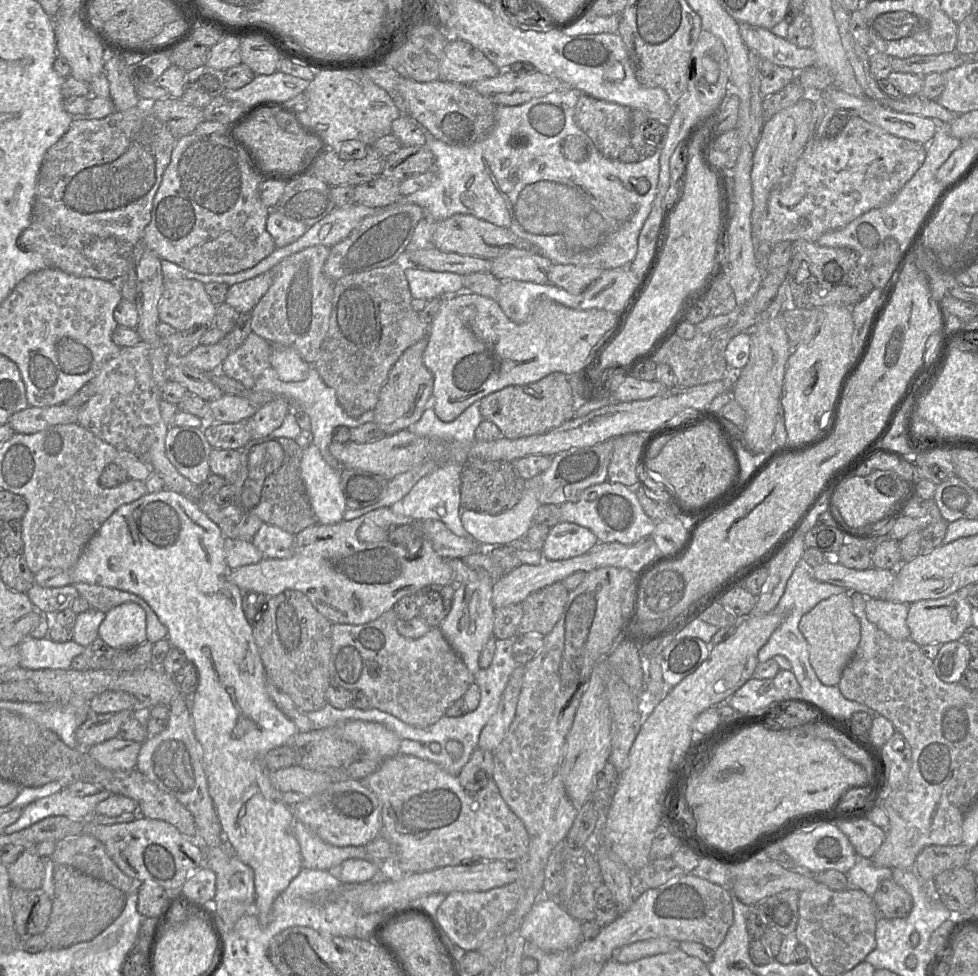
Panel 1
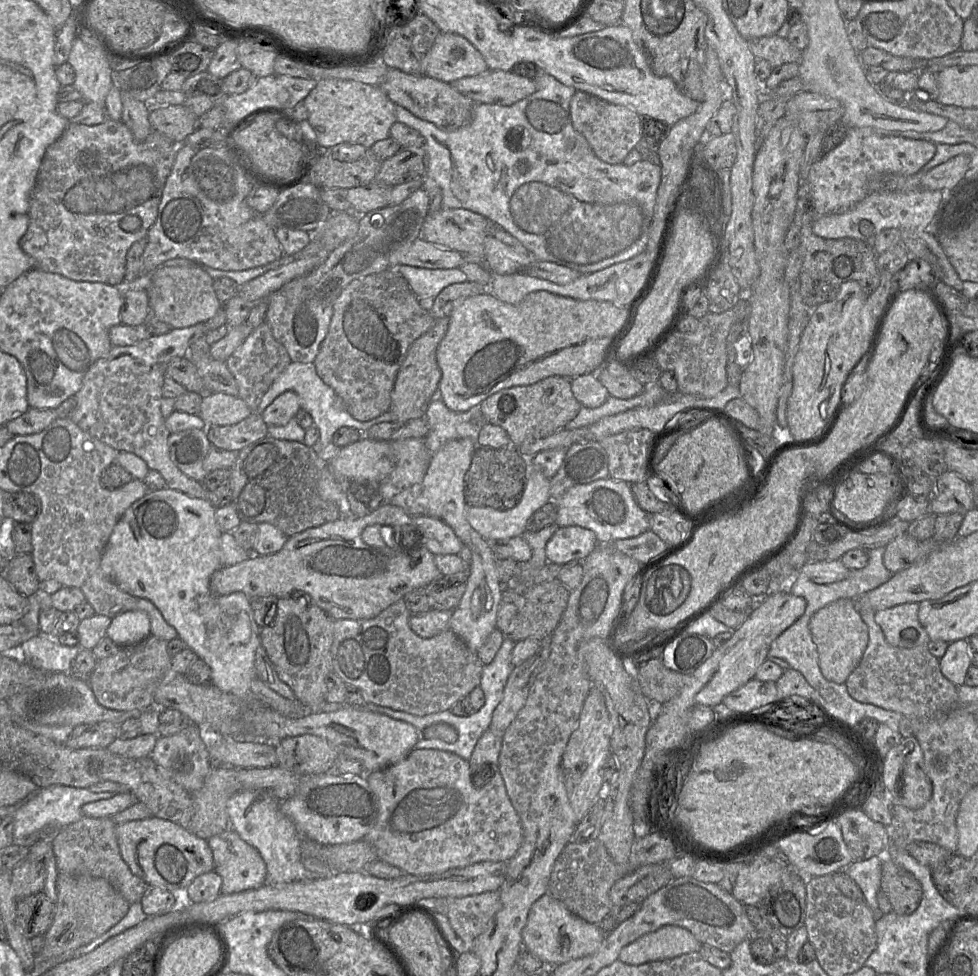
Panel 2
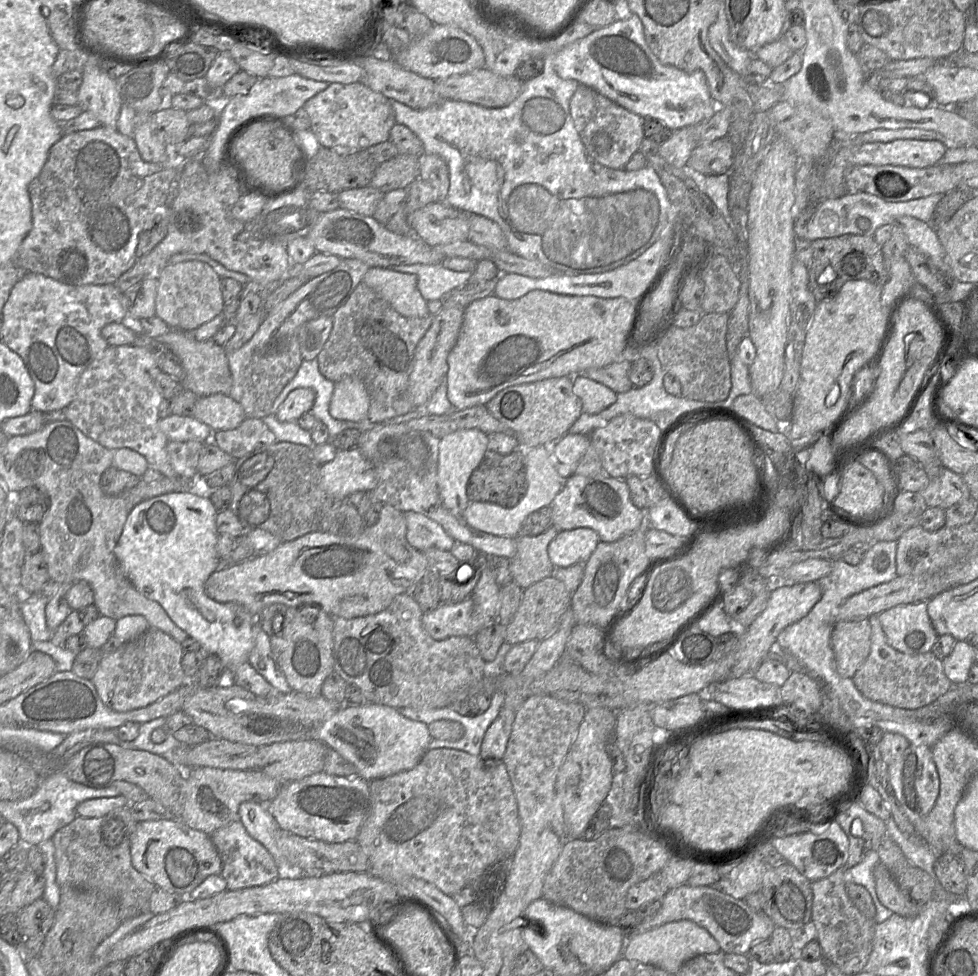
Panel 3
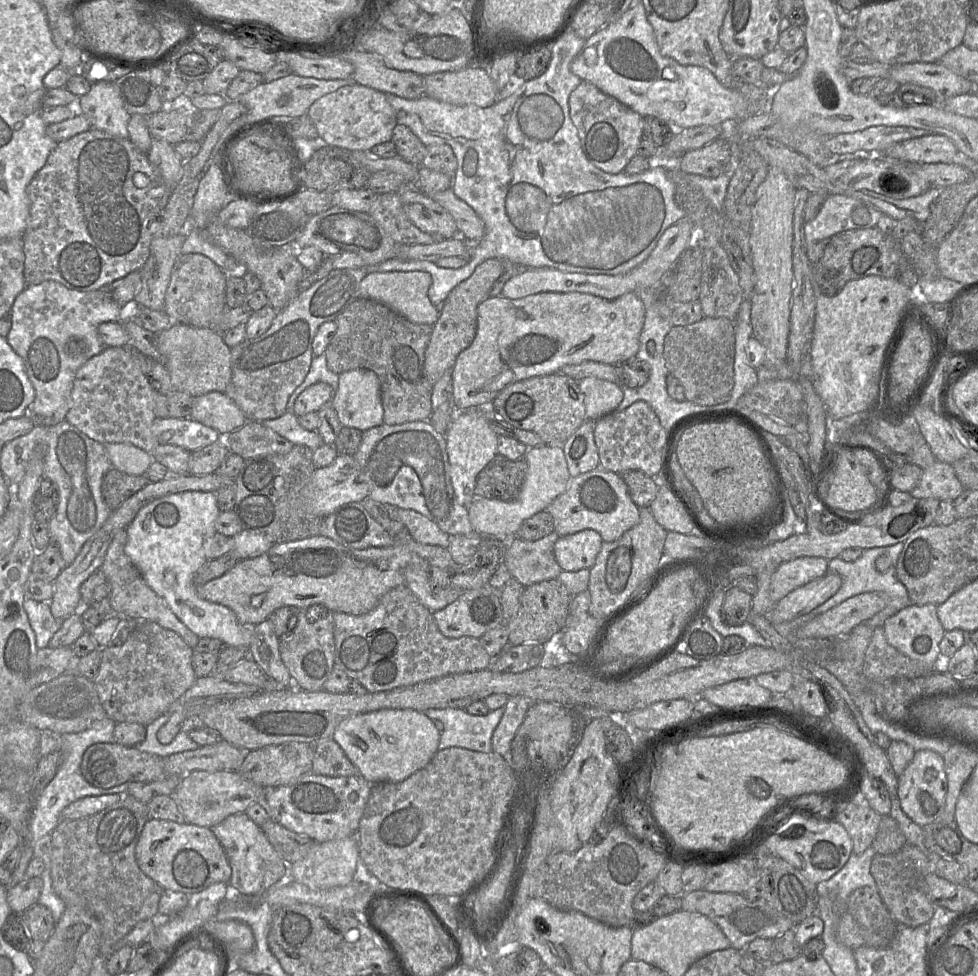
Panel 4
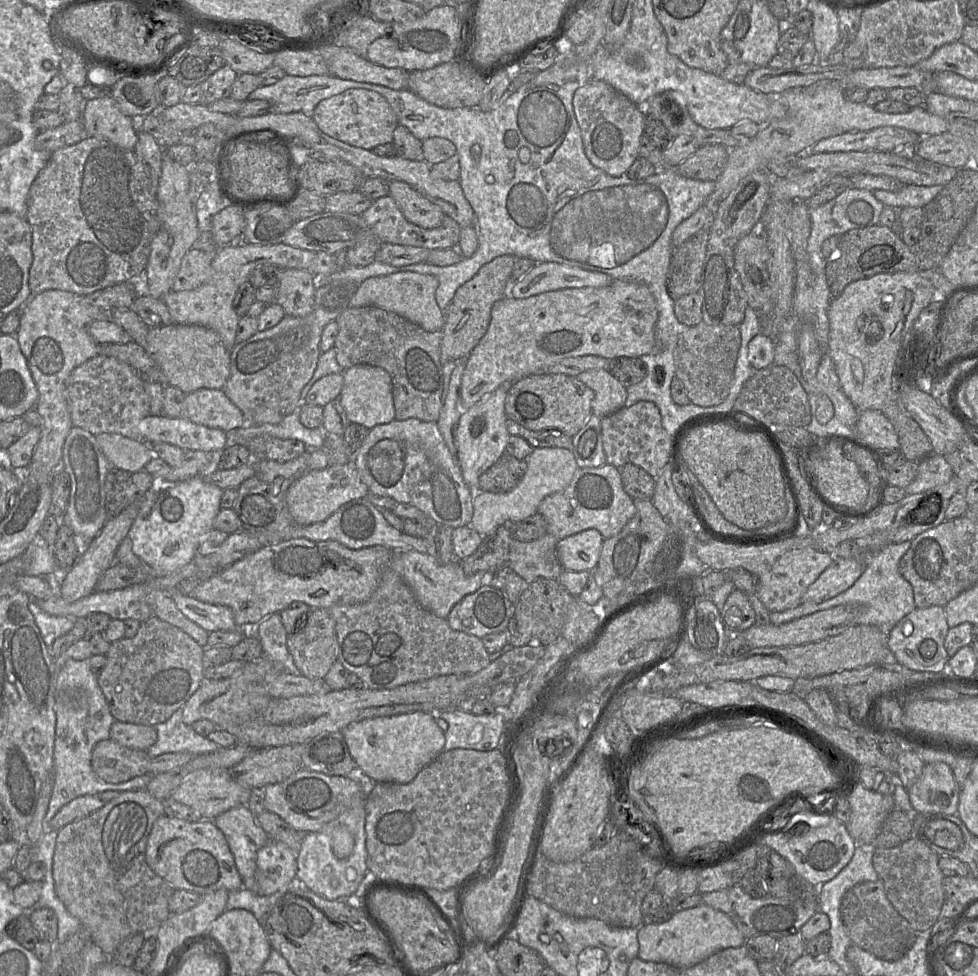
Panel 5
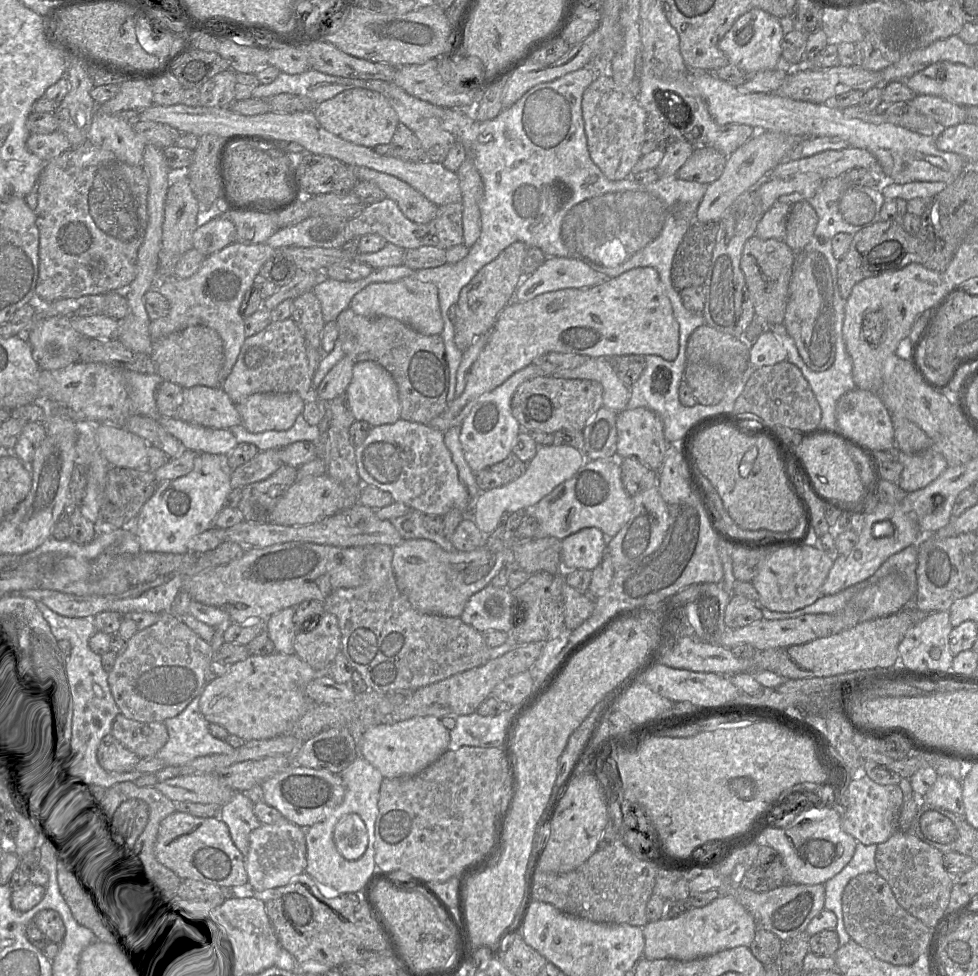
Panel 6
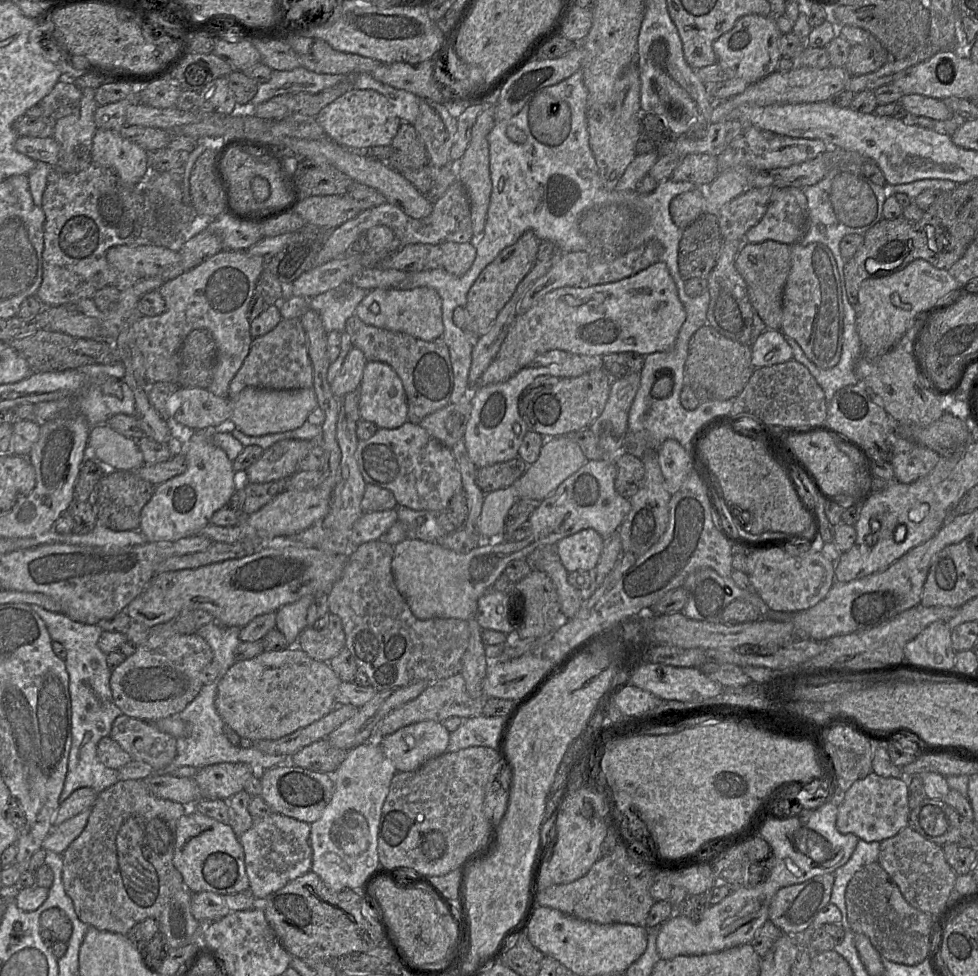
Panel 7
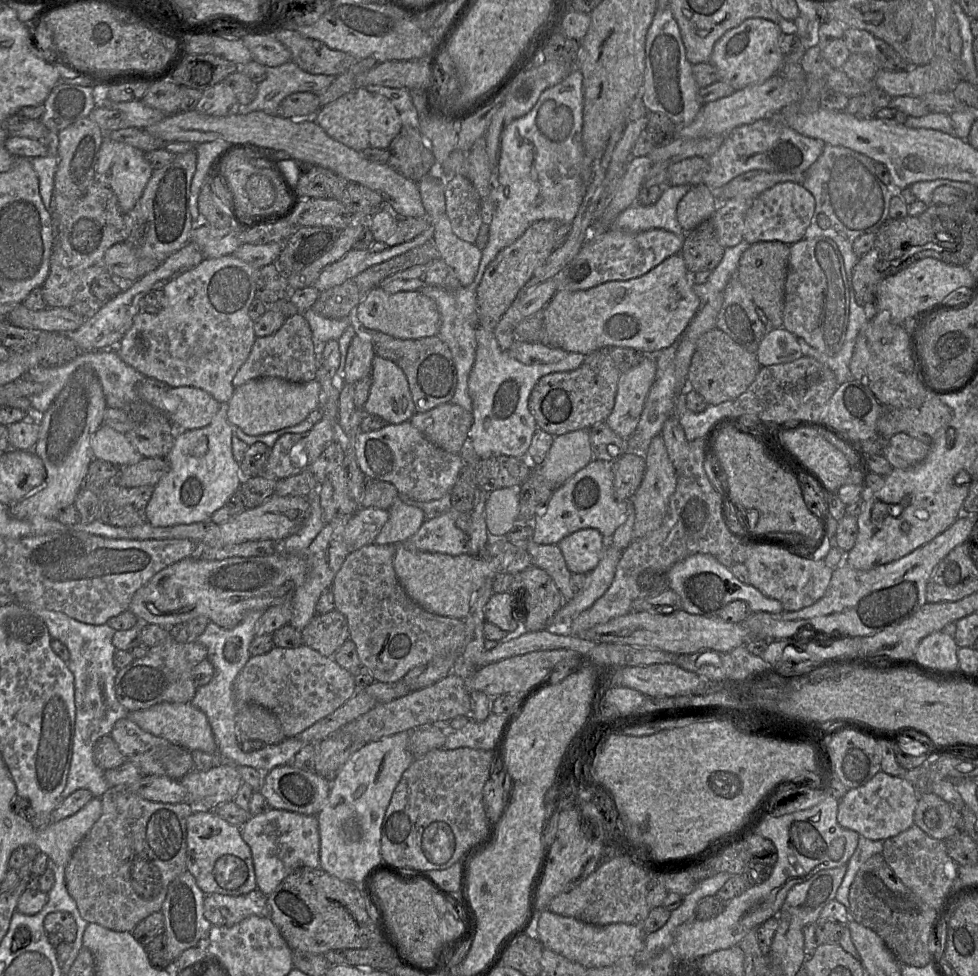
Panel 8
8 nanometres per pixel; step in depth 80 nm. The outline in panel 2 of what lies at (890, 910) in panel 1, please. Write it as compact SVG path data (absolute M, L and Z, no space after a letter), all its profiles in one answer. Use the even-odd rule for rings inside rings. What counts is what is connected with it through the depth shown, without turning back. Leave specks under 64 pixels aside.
M885 855L880 889L887 895L892 911L899 915L911 914L922 899L922 887L915 876Z

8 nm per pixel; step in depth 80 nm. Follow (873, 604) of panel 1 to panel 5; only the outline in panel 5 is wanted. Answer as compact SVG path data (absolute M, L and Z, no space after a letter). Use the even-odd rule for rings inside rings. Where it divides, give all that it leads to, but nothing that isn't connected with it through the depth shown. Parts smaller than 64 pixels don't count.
M916 607L888 632L888 647L900 665L915 671L940 673L950 658L944 647L948 630L944 607Z

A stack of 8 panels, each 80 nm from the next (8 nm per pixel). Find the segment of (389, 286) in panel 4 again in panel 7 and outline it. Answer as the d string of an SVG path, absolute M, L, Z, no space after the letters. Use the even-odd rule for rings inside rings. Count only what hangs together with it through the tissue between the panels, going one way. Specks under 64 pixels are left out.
M429 287L370 290L357 305L355 315L367 325L405 333L426 341L442 337L444 332L442 300L439 294Z

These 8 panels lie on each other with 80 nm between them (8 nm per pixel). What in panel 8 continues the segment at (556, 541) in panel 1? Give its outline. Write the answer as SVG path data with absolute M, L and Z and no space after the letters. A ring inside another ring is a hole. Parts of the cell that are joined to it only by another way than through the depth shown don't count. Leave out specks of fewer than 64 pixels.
M584 528L567 535L557 545L571 573L588 574L598 565L606 541L597 529Z

